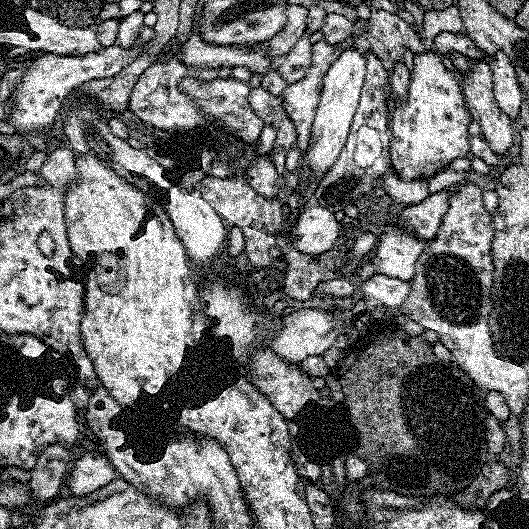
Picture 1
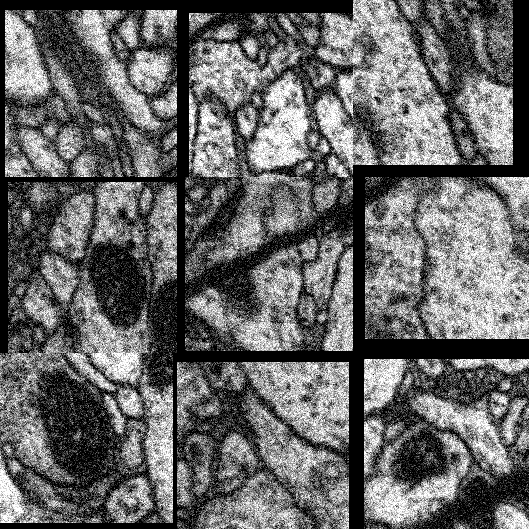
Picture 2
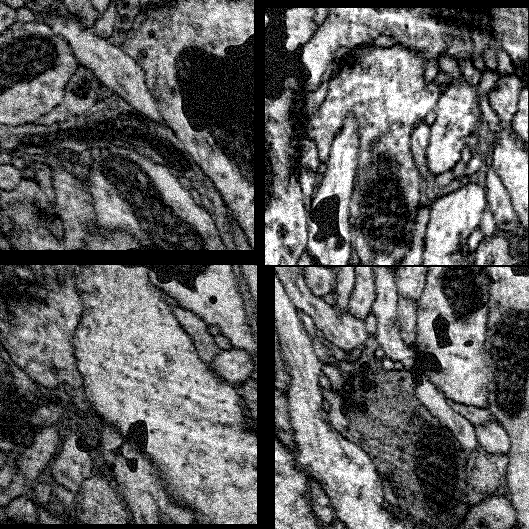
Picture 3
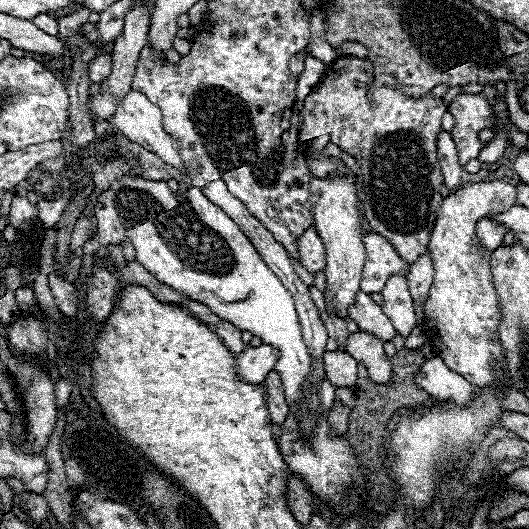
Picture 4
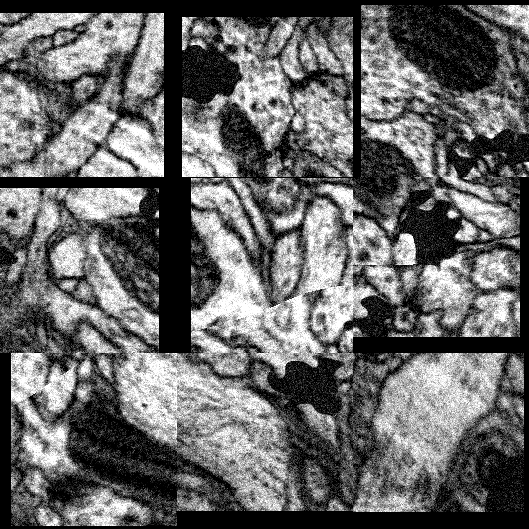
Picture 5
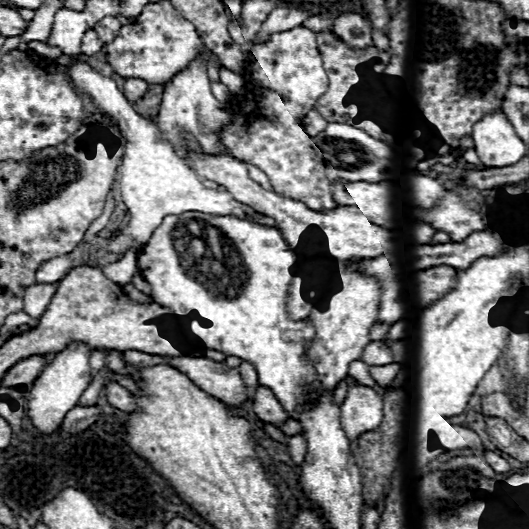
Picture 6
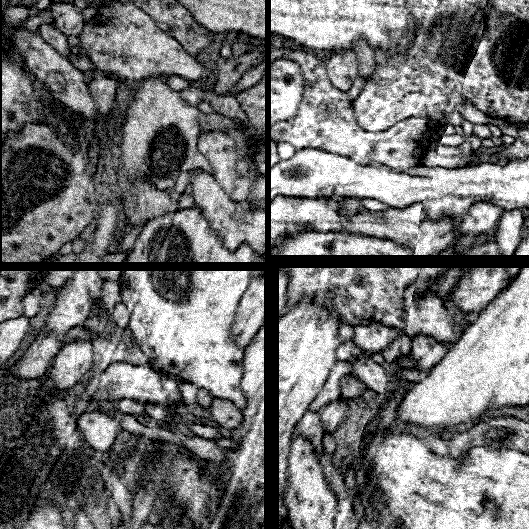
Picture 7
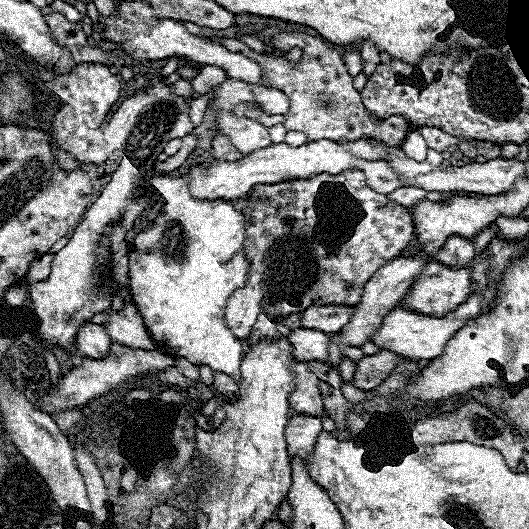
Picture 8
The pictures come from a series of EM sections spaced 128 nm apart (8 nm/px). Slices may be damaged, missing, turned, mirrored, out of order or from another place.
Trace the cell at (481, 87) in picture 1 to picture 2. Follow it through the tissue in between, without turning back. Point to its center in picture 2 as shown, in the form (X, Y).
(334, 123)

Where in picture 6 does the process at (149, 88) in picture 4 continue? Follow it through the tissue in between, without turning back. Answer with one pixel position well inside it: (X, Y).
(283, 122)

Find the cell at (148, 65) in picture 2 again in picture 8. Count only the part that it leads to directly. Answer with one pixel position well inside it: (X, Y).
(243, 310)

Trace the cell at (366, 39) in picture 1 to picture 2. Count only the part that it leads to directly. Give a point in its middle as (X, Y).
(220, 70)

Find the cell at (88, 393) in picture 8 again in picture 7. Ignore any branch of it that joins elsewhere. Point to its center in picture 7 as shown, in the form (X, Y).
(121, 380)

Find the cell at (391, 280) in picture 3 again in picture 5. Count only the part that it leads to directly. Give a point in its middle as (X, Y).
(385, 277)

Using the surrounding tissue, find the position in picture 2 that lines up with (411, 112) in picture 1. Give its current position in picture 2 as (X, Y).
(255, 124)

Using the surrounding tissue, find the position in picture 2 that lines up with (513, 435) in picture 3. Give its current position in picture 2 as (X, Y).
(161, 409)

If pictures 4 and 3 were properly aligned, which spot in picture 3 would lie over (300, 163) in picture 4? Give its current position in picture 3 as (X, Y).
(292, 182)

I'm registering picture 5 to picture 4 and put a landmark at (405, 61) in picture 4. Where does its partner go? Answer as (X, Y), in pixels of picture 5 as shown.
(392, 59)

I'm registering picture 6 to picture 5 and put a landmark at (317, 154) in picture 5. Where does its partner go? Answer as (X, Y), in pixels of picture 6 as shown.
(357, 133)

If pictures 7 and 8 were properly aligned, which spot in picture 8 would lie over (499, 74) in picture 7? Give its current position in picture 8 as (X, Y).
(476, 97)

